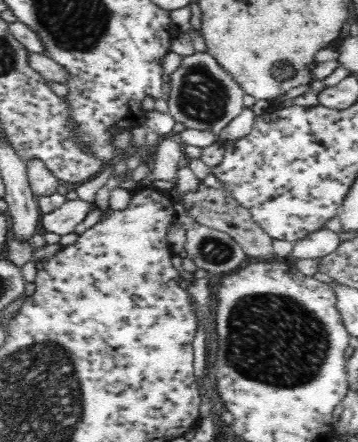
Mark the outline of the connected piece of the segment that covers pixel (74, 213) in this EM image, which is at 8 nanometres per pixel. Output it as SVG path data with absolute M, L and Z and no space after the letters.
M81 198L75 200L66 199L66 201L55 212L43 214L41 223L46 232L53 234L69 234L79 226L91 212L99 209L95 201L87 201Z

